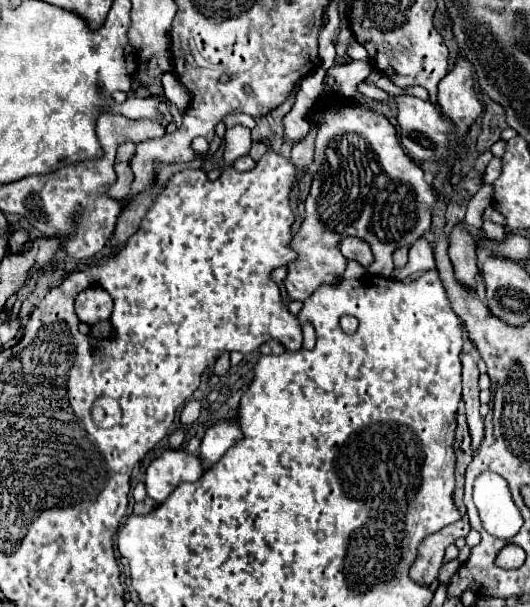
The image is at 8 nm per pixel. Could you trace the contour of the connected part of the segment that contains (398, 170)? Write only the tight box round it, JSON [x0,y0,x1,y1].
[284,106,438,302]

